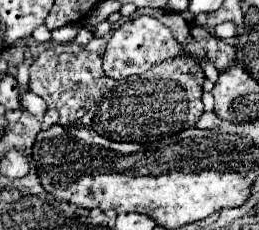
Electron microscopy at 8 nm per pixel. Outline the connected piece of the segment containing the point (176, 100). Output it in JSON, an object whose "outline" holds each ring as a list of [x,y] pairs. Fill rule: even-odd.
{"outline":[[[93,37],[87,45],[67,43],[43,51],[31,65],[29,87],[59,111],[61,125],[93,125],[93,129],[111,141],[151,143],[153,139],[175,135],[189,129],[203,115],[201,85],[203,69],[189,53],[177,55],[159,63],[145,75],[135,75],[123,81],[113,81],[103,75],[101,57],[106,49],[106,37]]]}

